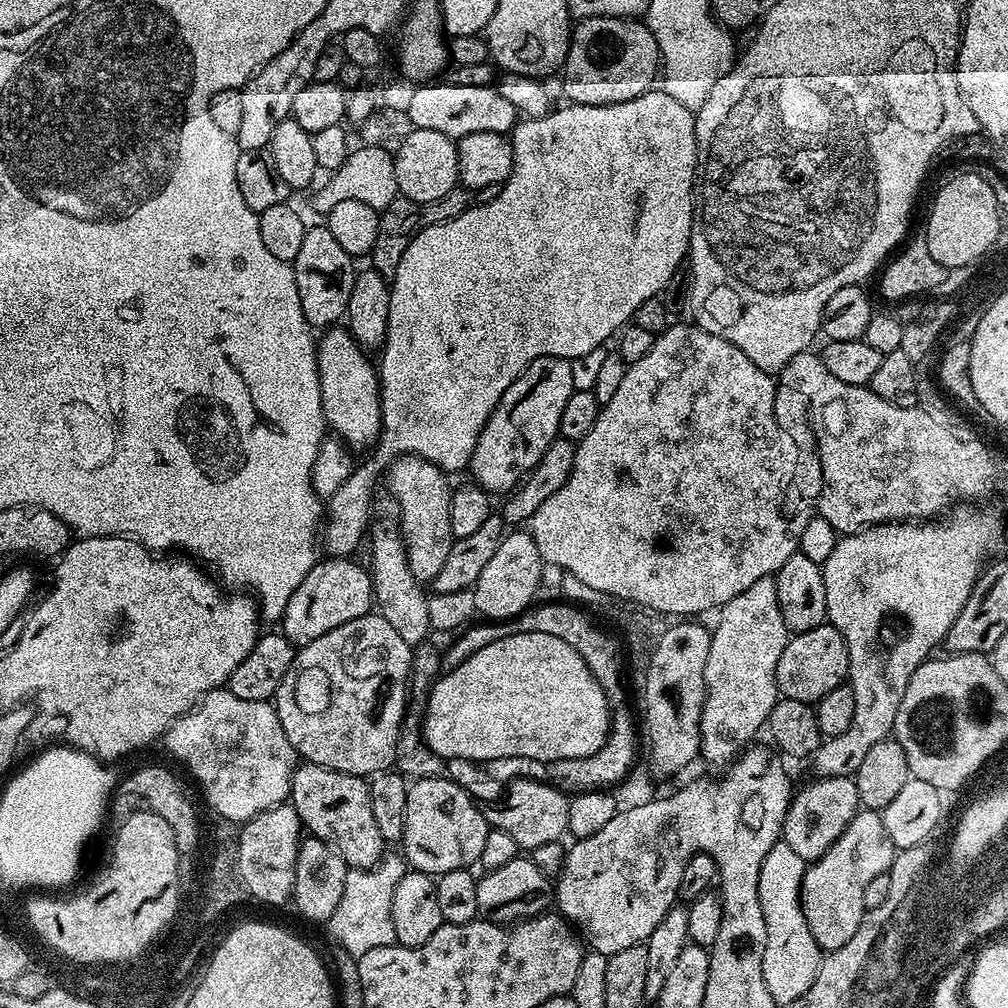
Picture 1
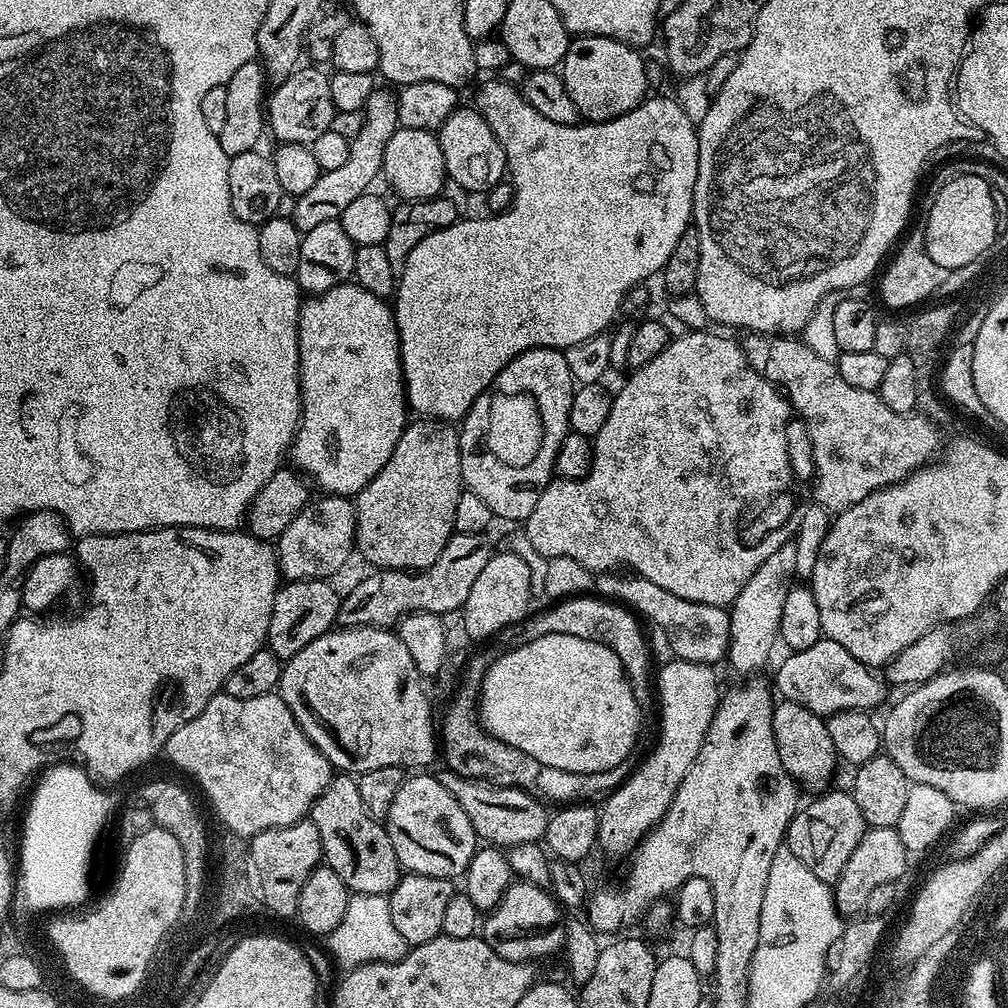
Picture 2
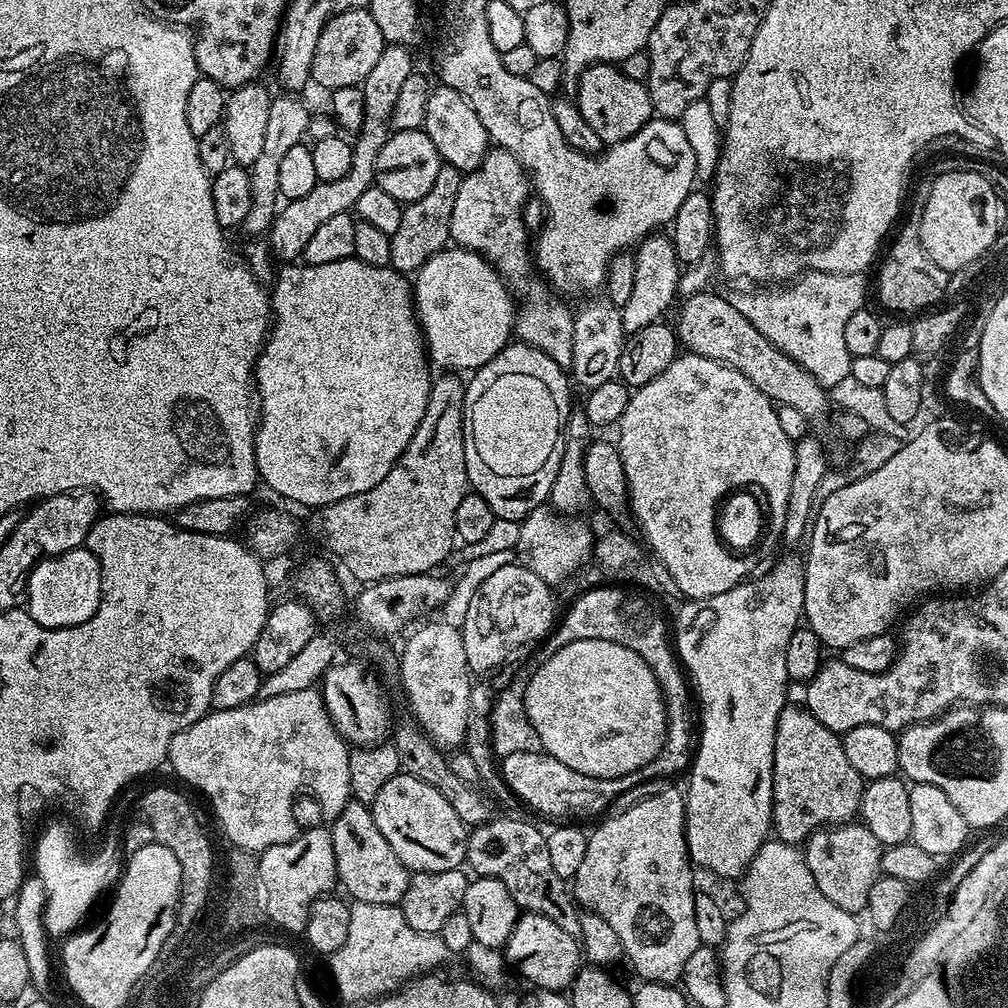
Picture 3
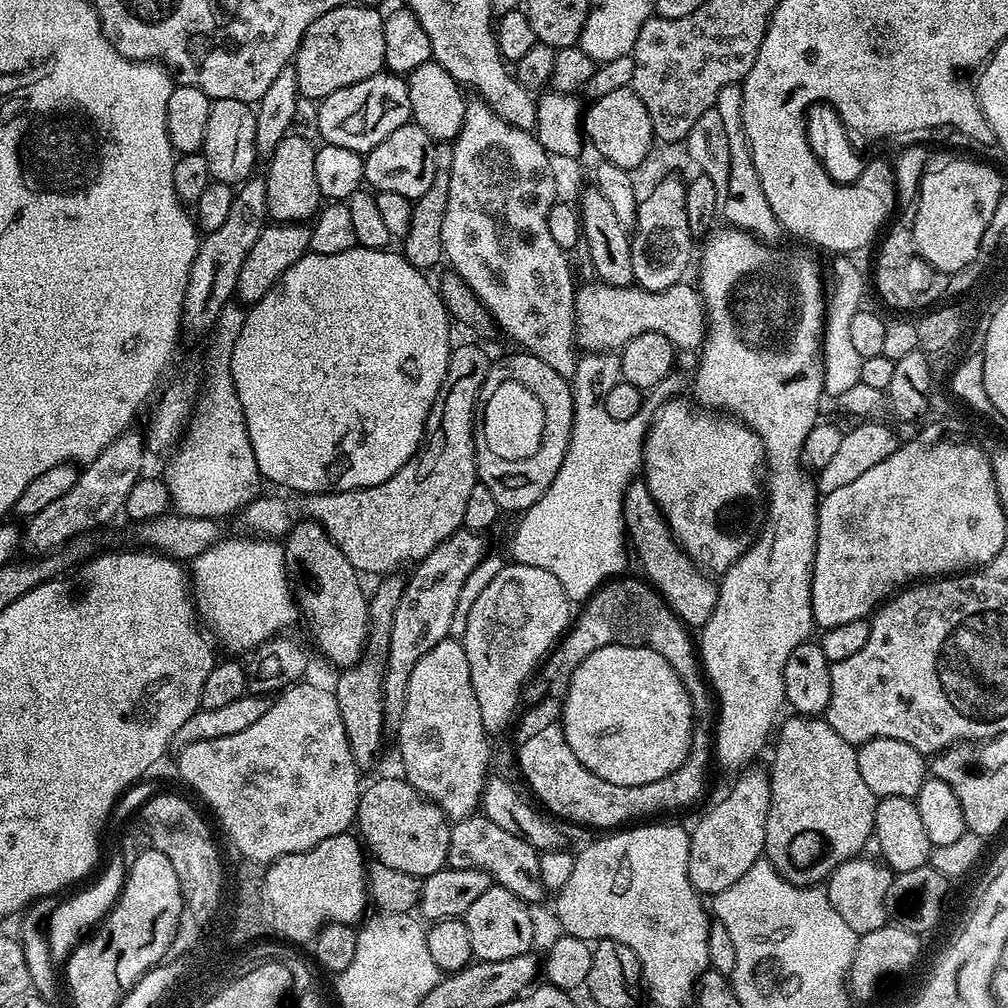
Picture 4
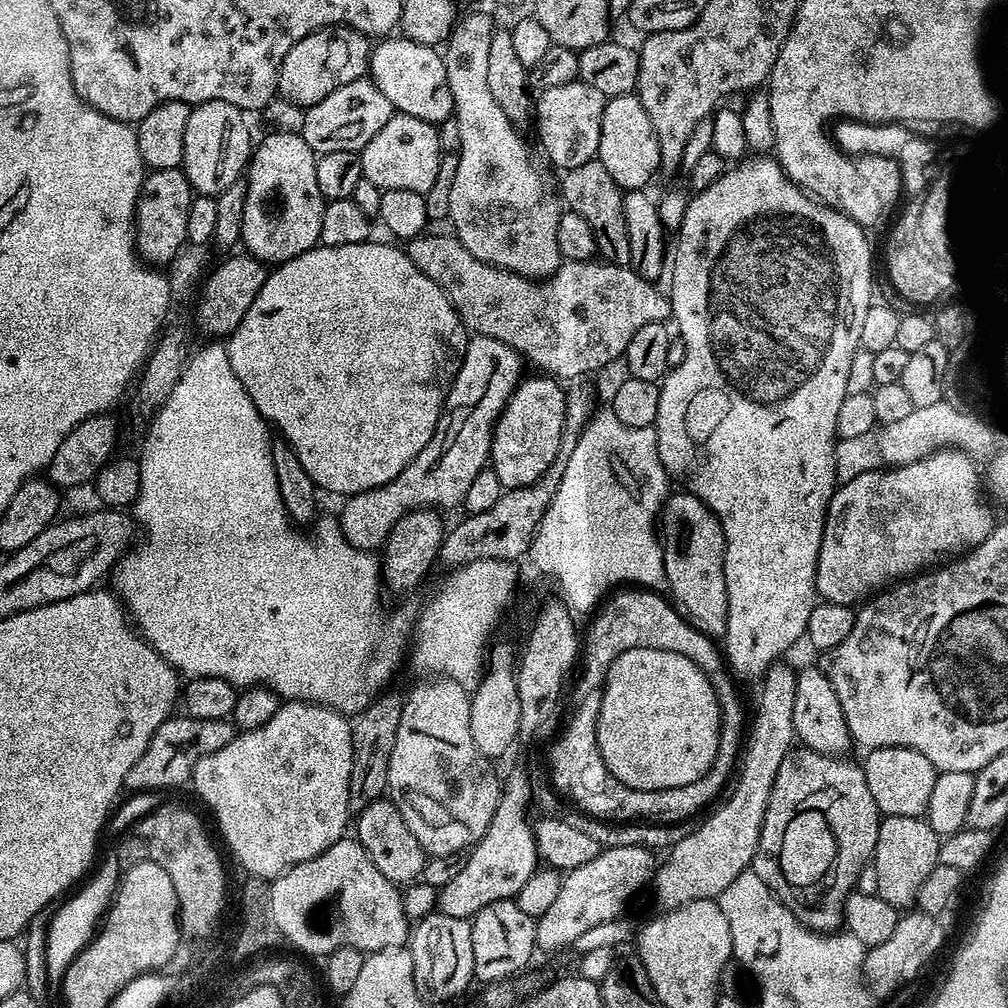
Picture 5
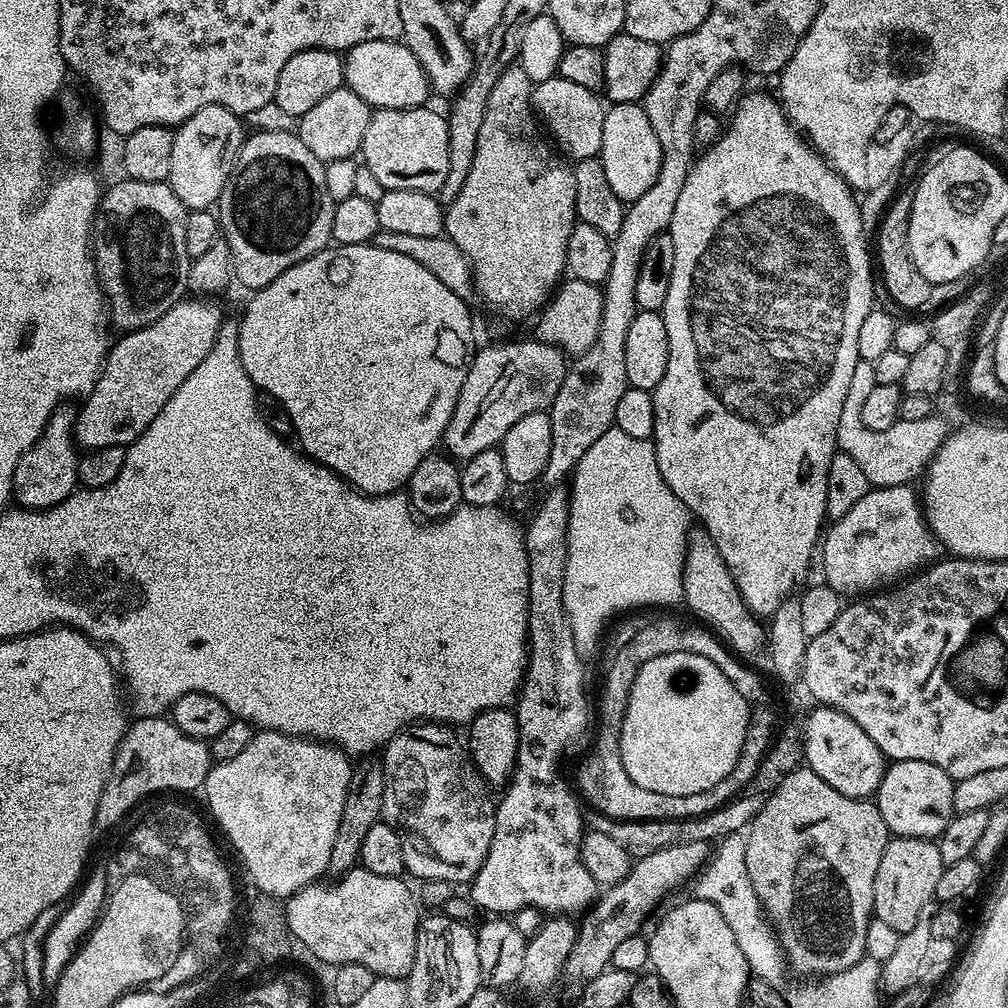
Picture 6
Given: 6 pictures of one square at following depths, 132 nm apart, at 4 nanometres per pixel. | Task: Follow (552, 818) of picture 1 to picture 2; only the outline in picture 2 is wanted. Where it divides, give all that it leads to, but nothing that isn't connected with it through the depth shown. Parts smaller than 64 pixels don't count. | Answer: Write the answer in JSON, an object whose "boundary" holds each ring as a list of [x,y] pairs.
{"boundary":[[[449,770],[442,772],[438,776],[442,786],[446,786],[446,790],[454,794],[454,802],[458,802],[462,810],[466,810],[466,818],[470,818],[470,826],[474,826],[477,837],[485,845],[507,850],[518,844],[543,841],[550,812],[549,809],[543,808],[545,805],[531,791],[513,786],[495,788],[494,785],[488,784],[489,782],[468,779]]]}

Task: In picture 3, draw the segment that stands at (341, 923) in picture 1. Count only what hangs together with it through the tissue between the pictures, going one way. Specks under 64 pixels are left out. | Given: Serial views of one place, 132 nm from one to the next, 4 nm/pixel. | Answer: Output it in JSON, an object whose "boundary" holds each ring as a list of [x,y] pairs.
{"boundary":[[[353,903],[350,907],[350,931],[346,933],[346,942],[332,953],[332,980],[344,1000],[374,1000],[378,996],[387,996],[397,988],[409,983],[413,978],[439,969],[444,959],[449,959],[448,947],[442,942],[439,934],[419,932],[406,922],[397,905],[368,905]]]}

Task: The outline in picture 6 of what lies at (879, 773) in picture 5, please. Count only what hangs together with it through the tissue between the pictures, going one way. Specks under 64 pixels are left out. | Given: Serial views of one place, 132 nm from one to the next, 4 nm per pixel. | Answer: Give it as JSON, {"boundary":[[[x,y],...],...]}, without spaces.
{"boundary":[[[898,760],[885,767],[874,802],[893,837],[936,840],[952,821],[955,789],[952,776],[942,766],[934,766],[934,762]]]}

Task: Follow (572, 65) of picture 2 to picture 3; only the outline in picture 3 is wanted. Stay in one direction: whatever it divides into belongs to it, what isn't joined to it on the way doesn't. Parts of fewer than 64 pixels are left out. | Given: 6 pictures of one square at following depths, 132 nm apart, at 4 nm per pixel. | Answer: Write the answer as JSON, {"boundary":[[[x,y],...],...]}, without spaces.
{"boundary":[[[595,64],[586,69],[575,81],[574,88],[577,88],[574,99],[578,110],[582,110],[582,118],[586,118],[594,134],[598,134],[606,146],[638,134],[638,130],[653,119],[647,83],[628,78],[622,68],[615,64]]]}

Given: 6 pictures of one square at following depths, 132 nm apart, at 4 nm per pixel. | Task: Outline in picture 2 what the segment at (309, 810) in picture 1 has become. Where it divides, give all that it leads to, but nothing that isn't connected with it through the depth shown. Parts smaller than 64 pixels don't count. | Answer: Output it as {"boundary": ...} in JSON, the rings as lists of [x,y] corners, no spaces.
{"boundary":[[[333,775],[324,793],[312,804],[310,818],[318,826],[323,861],[346,882],[351,893],[385,896],[392,892],[402,875],[393,842],[387,827],[366,814],[362,794],[358,794],[356,780],[351,775]]]}

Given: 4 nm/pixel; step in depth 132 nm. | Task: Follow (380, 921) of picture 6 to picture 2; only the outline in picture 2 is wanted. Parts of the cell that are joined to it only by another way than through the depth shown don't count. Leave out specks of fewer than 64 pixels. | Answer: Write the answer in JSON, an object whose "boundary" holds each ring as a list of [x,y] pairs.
{"boundary":[[[305,818],[290,826],[271,828],[251,837],[250,848],[256,854],[263,907],[276,916],[295,917],[298,894],[322,860],[318,826],[311,818]]]}

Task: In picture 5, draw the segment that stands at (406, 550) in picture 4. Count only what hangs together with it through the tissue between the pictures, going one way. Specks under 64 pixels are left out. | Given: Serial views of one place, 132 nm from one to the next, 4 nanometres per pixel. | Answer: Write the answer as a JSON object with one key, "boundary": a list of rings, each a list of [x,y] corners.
{"boundary":[[[473,335],[469,339],[458,374],[446,390],[444,409],[440,412],[438,426],[430,442],[426,442],[422,454],[418,454],[418,458],[414,458],[414,462],[410,462],[410,466],[406,466],[406,470],[402,470],[402,474],[398,474],[398,478],[391,480],[387,486],[378,486],[374,490],[359,492],[357,496],[349,496],[343,501],[344,509],[338,513],[338,519],[344,539],[350,542],[350,546],[360,548],[363,552],[383,549],[394,526],[408,512],[445,510],[444,508],[459,509],[463,505],[466,490],[473,484],[474,477],[489,463],[492,455],[492,432],[496,428],[496,419],[500,417],[501,410],[521,382],[520,364],[522,365],[520,353],[494,338]]]}

